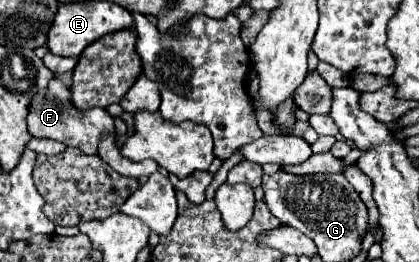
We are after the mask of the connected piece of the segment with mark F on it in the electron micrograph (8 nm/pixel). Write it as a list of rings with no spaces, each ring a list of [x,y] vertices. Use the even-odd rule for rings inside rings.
[[[57,76],[49,82],[45,92],[39,92],[29,104],[27,128],[33,138],[51,138],[63,142],[67,146],[75,146],[85,154],[97,154],[97,142],[103,134],[113,134],[115,124],[113,118],[107,114],[105,108],[91,108],[91,110],[75,110],[69,104],[69,86],[65,86]]]

